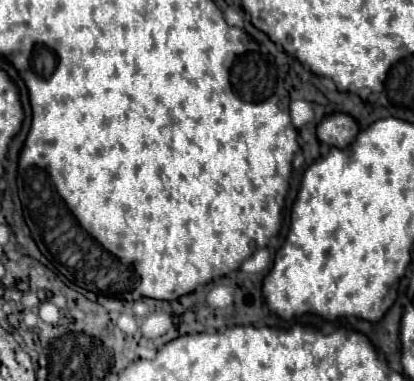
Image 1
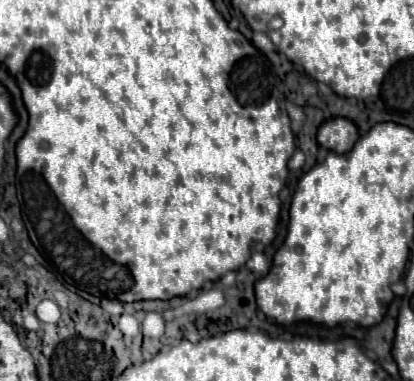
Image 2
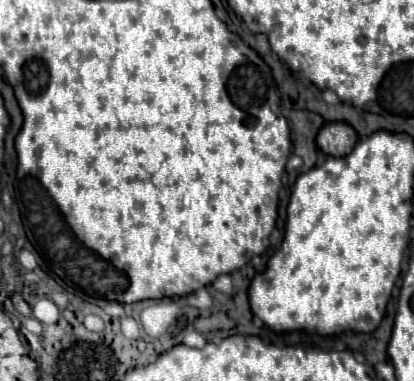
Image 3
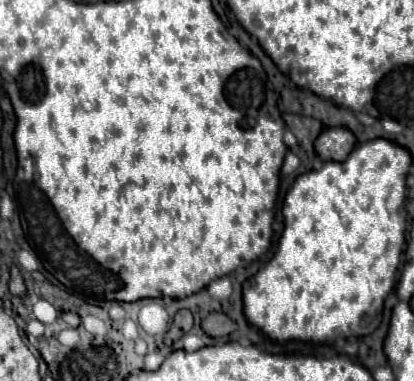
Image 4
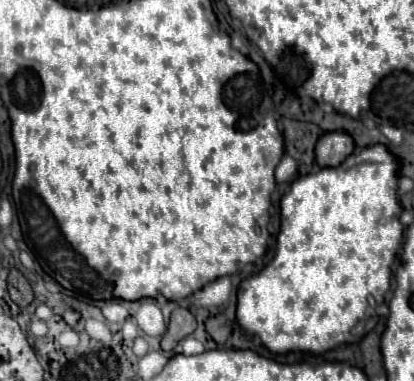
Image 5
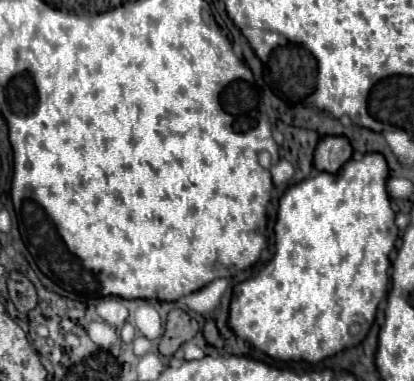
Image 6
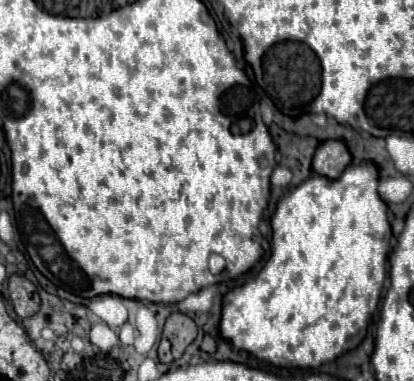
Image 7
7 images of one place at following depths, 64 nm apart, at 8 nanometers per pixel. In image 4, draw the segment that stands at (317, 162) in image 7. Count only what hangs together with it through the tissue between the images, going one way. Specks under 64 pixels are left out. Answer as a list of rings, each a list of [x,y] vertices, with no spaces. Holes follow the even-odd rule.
[[[326,128],[314,142],[316,154],[322,162],[344,162],[354,146],[356,138],[348,128]]]

